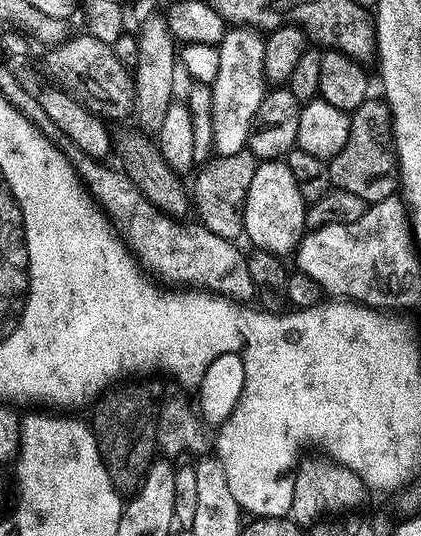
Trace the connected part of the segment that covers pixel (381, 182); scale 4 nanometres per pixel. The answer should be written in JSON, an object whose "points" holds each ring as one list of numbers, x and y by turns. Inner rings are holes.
{"points":[[370,97,366,99,359,109,351,113,351,133,347,137,347,145,334,159,328,160,329,182,338,191,355,193,366,205,378,203,395,194,399,187,397,176,396,156,393,150,393,119,389,116,389,106,380,98]]}

